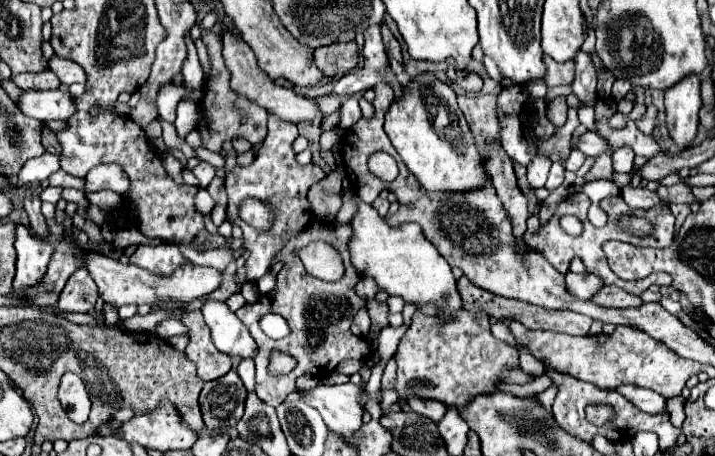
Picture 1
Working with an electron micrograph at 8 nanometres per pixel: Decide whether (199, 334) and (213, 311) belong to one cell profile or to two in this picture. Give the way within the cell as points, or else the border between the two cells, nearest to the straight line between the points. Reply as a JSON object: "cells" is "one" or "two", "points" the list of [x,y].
{"cells":"two","points":[[200,310],[202,311],[206,326],[210,329],[214,346],[220,352],[231,356]]}

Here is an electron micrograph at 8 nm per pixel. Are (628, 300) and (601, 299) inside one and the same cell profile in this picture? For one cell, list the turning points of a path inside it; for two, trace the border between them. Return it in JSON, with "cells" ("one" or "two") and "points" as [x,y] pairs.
{"cells":"one","points":[[615,300]]}

